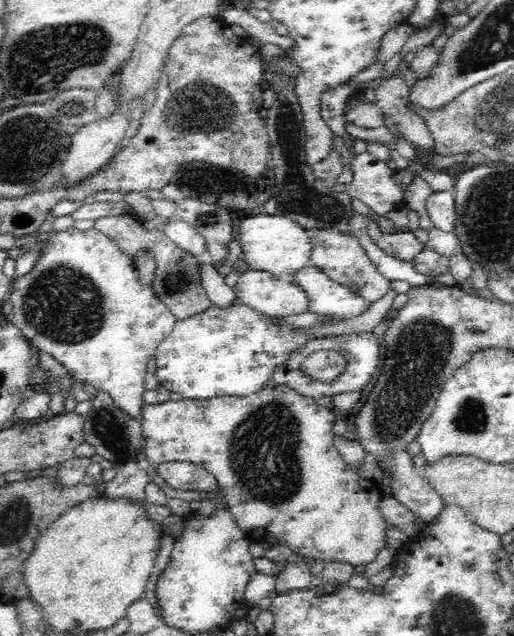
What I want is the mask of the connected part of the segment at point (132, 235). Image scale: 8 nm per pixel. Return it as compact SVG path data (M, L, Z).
M136 213L123 215L123 217L101 217L94 223L94 228L101 231L109 238L113 238L121 249L125 250L130 257L134 258L141 250L149 250L154 253L158 262L157 274L153 277L153 288L161 302L173 310L178 320L191 319L195 315L205 313L211 307L211 300L206 294L199 279L199 261L191 253L179 249L165 234L154 224L148 225Z

